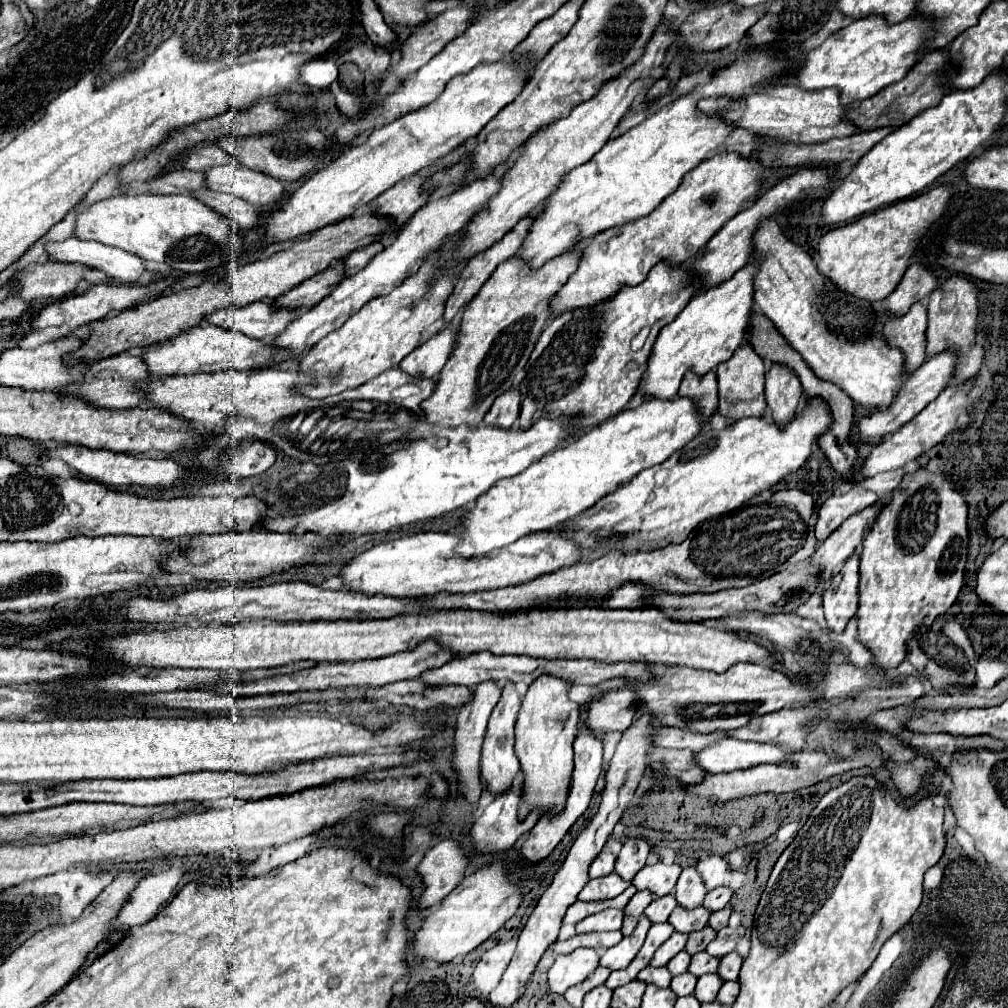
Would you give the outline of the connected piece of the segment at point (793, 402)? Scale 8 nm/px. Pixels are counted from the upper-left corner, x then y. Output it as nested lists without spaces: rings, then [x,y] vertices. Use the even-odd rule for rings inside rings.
[[[773,364],[765,378],[765,396],[769,406],[769,416],[777,426],[787,426],[795,414],[801,400],[801,384],[793,370]]]

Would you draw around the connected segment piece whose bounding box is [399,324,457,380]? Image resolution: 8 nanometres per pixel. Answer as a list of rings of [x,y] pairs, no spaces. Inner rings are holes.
[[[449,324],[441,332],[437,332],[433,338],[429,338],[425,344],[415,348],[411,354],[407,354],[401,362],[399,368],[413,376],[413,378],[435,378],[439,370],[445,366],[453,342],[455,342],[455,330],[457,326]]]

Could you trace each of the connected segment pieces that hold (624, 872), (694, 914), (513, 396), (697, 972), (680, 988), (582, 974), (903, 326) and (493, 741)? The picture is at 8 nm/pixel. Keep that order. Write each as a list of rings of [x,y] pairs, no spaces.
[[[629,838],[617,856],[615,874],[619,874],[623,880],[633,880],[635,874],[645,866],[649,850],[651,850],[651,846],[647,840]]]
[[[677,906],[669,916],[669,924],[675,928],[675,932],[689,934],[693,930],[705,928],[707,920],[709,920],[709,914],[711,912],[703,910],[703,906],[695,908],[695,910],[683,910],[681,906]]]
[[[515,388],[509,390],[507,394],[501,394],[501,396],[493,402],[493,406],[491,406],[491,410],[487,412],[483,424],[509,430],[509,428],[517,422],[519,404],[521,404],[521,398],[519,398],[519,392],[517,392]]]
[[[699,952],[691,958],[691,964],[689,964],[689,972],[697,978],[701,978],[703,974],[713,974],[717,972],[717,966],[719,966],[719,960],[717,958],[711,958],[707,952]]]
[[[685,972],[685,974],[679,974],[679,978],[673,978],[669,988],[671,988],[677,996],[687,996],[687,994],[693,994],[695,982],[697,982],[697,978],[691,978],[691,976]]]
[[[591,948],[575,950],[569,956],[557,956],[549,968],[549,988],[555,994],[565,994],[569,986],[583,982],[599,966],[599,954]]]
[[[913,304],[903,318],[885,318],[885,342],[903,352],[907,374],[913,374],[925,360],[925,330],[927,312],[921,304]]]
[[[505,686],[501,692],[501,700],[489,718],[487,734],[485,734],[483,748],[481,748],[481,776],[487,782],[487,790],[495,796],[499,796],[507,788],[511,788],[513,778],[519,772],[519,760],[515,758],[515,752],[513,752],[515,720],[517,720],[519,708],[521,708],[521,696],[517,694],[517,686]]]

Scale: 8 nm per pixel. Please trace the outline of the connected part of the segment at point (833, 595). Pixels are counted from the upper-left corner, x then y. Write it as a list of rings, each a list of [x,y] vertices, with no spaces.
[[[851,556],[843,570],[831,580],[829,588],[823,592],[823,614],[827,628],[841,634],[847,622],[857,612],[857,586],[859,586],[859,558]]]

